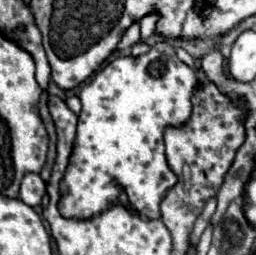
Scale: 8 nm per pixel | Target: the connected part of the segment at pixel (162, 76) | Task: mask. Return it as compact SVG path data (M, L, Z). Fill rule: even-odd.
M166 42L152 46L150 52L142 56L118 56L108 62L108 66L104 66L100 72L96 72L80 90L82 112L78 116L76 146L70 158L70 166L60 184L60 212L64 216L90 218L92 214L98 214L100 210L106 210L108 206L116 204L118 192L120 188L124 188L132 208L136 208L148 218L160 218L160 202L166 198L168 190L174 188L178 182L178 176L172 172L166 160L162 132L170 124L180 124L188 120L192 112L190 96L196 86L196 72L184 62L180 62L174 54L174 46Z

